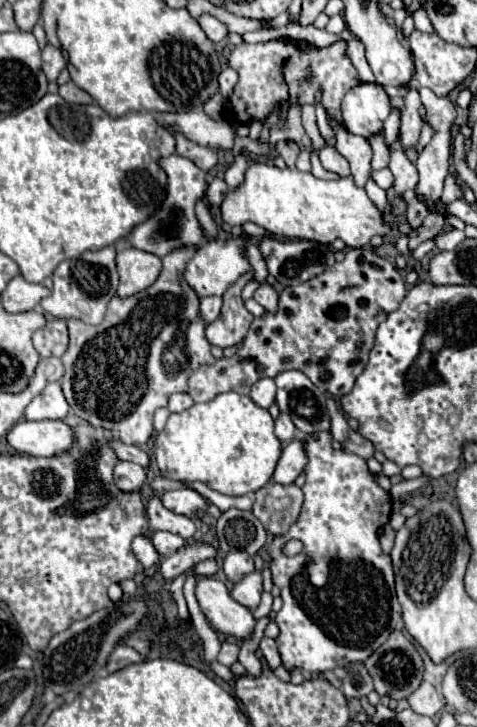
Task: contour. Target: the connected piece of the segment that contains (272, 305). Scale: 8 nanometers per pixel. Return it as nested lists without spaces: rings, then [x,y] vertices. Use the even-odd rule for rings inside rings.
[[[261,284],[253,298],[255,298],[267,312],[277,312],[277,304],[279,304],[277,292],[275,292],[269,284]]]

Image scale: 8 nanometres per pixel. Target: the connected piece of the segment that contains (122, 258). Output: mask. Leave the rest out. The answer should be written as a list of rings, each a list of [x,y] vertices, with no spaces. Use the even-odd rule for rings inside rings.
[[[125,248],[117,252],[117,272],[117,296],[127,298],[149,288],[157,280],[161,272],[161,258],[149,252],[141,252],[137,248]]]

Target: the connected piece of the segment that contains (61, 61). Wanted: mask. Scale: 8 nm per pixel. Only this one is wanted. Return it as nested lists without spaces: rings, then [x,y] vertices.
[[[47,44],[43,48],[43,72],[49,80],[57,80],[59,72],[65,68],[65,58],[61,54],[59,48],[53,48],[51,44]]]

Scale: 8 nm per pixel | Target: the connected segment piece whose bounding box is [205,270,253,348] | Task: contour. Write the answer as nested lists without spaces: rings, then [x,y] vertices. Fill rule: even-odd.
[[[253,270],[245,272],[235,284],[231,284],[225,290],[221,316],[213,324],[209,324],[205,328],[205,336],[207,336],[209,344],[227,348],[227,346],[239,344],[245,338],[245,334],[247,334],[247,330],[249,330],[249,326],[253,322],[253,316],[243,306],[241,290],[251,280],[253,280]]]

